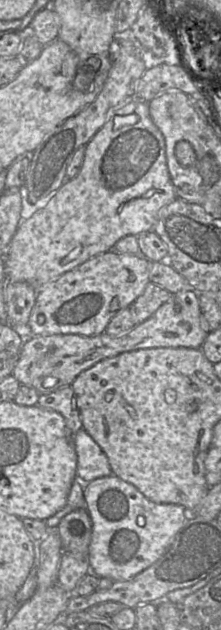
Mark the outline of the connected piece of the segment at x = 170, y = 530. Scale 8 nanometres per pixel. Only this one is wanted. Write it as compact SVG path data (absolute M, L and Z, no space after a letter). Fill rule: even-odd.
M114 474L89 482L83 494L92 522L90 572L99 578L123 581L145 570L170 548L188 519L188 511L183 506L155 503Z

